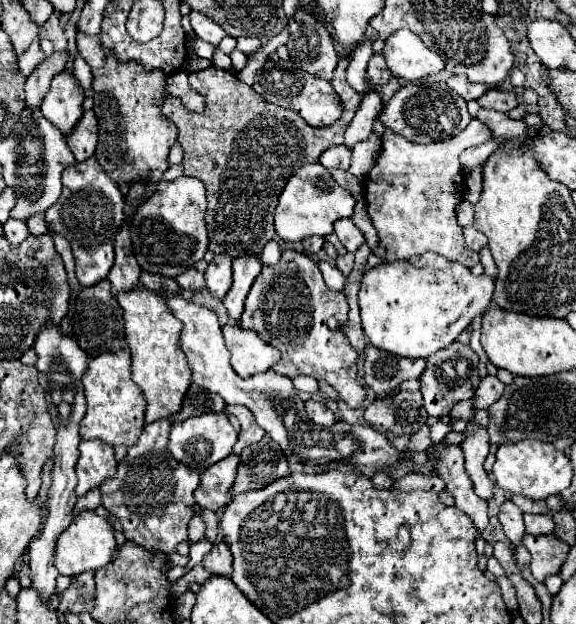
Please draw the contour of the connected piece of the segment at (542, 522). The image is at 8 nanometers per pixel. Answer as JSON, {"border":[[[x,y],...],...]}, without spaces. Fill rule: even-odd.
{"border":[[[525,514],[525,530],[529,534],[553,534],[553,520],[551,516],[535,516],[535,514]]]}

